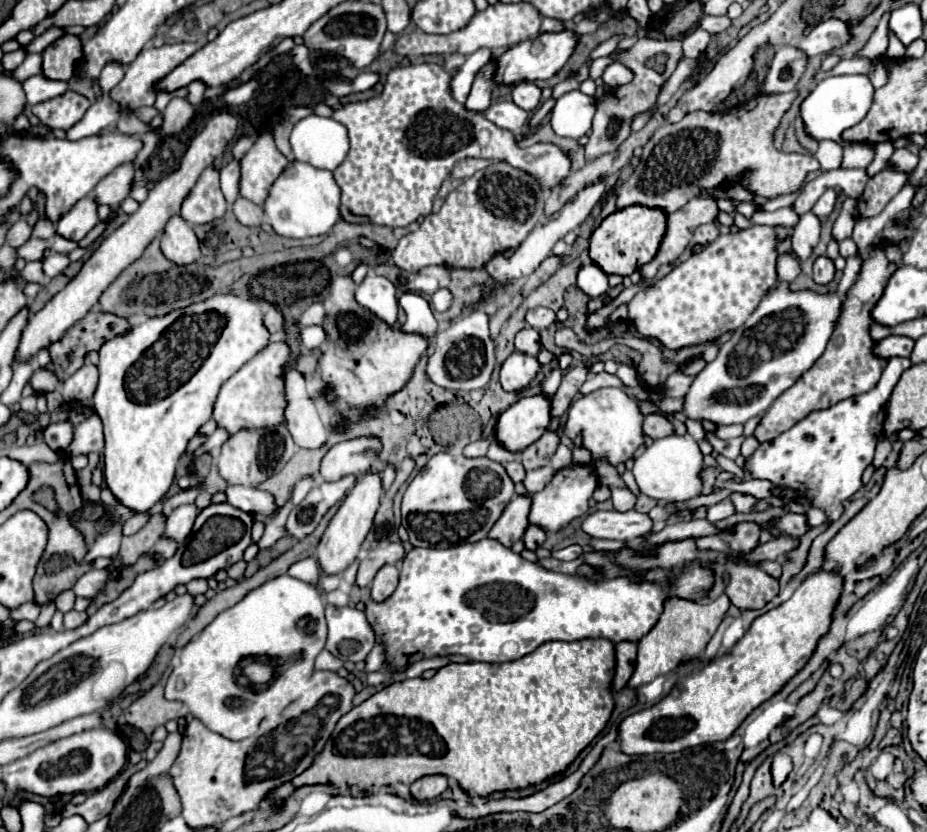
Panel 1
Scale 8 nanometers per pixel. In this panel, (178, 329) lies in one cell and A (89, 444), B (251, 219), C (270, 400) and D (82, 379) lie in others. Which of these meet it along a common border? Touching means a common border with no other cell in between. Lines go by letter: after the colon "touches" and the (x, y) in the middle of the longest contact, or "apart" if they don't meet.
A: touches (103, 429)
B: apart
C: touches (233, 374)
D: touches (96, 384)

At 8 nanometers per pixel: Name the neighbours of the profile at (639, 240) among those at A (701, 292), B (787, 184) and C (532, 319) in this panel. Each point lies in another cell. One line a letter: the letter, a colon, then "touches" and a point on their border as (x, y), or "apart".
A: apart
B: touches (644, 206)
C: apart

